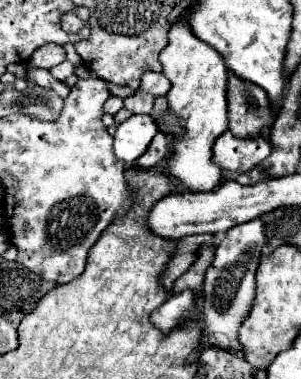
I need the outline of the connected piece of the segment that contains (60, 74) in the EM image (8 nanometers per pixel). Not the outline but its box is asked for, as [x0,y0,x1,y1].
[49,61,73,81]

